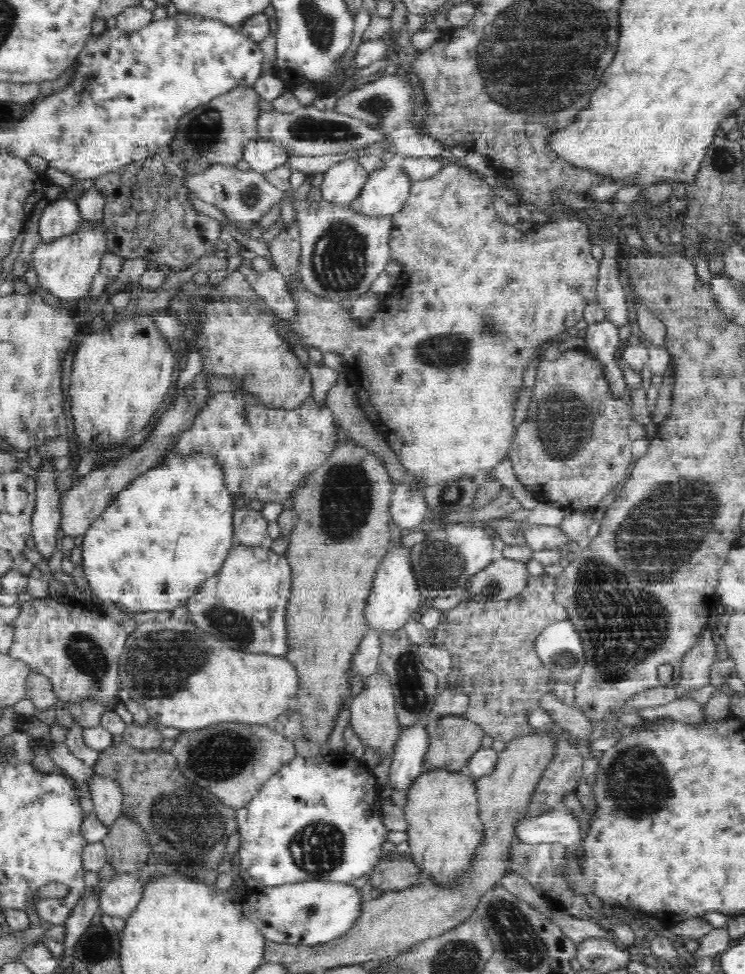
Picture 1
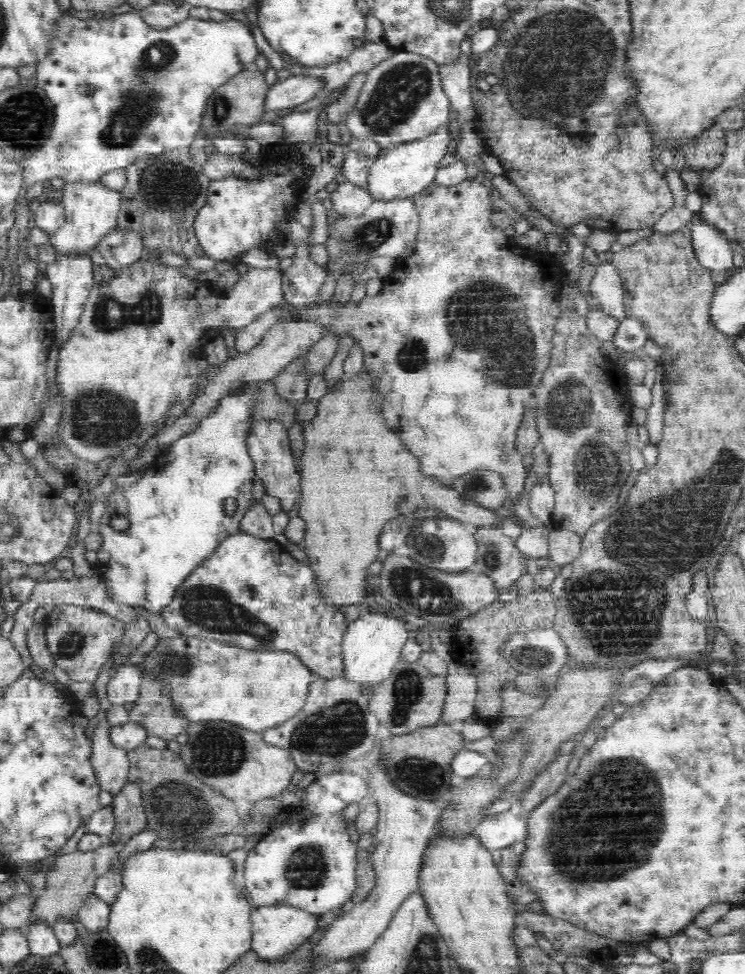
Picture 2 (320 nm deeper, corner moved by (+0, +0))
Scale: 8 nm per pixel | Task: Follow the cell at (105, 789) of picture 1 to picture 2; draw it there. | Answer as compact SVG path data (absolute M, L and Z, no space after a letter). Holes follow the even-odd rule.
M101 719L92 730L90 762L94 775L98 777L98 786L114 796L128 782L130 759L127 750L119 749L110 742L108 732L111 727Z

